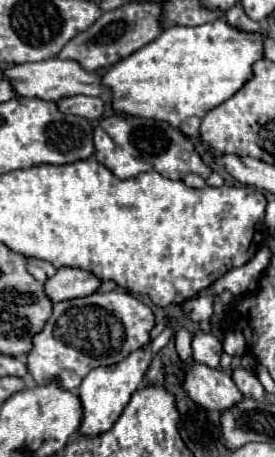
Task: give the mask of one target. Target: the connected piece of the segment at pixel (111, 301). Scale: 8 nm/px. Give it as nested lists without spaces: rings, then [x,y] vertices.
[[[95,292],[87,298],[57,302],[47,326],[35,336],[31,354],[27,354],[29,374],[37,386],[59,380],[63,382],[63,390],[75,392],[93,368],[117,364],[149,342],[153,326],[155,316],[151,308],[129,292]]]

